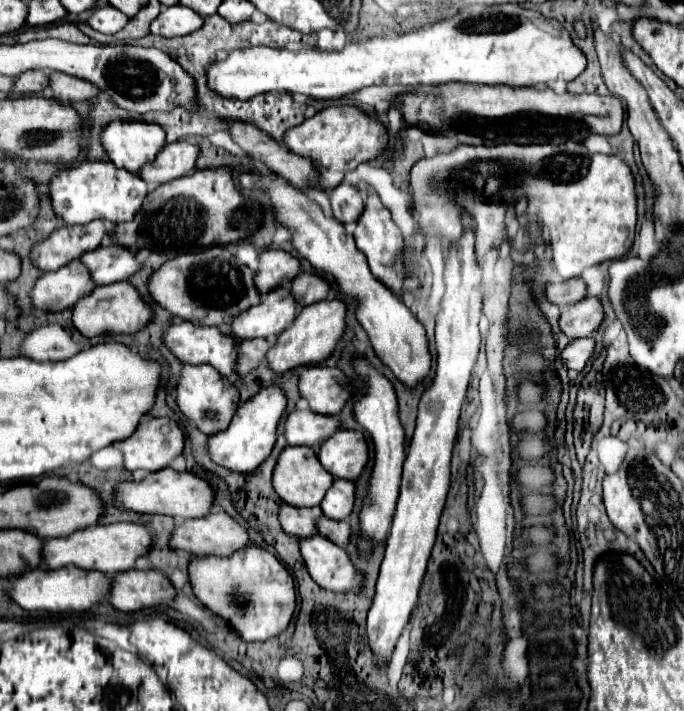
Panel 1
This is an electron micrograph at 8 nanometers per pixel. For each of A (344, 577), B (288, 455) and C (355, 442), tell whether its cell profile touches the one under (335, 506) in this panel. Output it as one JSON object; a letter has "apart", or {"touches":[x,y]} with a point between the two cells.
{"A":"apart","B":{"touches":[326,491]},"C":{"touches":[344,478]}}

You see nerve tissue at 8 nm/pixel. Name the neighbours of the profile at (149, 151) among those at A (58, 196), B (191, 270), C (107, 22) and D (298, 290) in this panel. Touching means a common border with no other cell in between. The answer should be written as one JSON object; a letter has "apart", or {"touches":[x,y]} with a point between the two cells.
{"A":{"touches":[119,166]},"B":"apart","C":"apart","D":"apart"}

